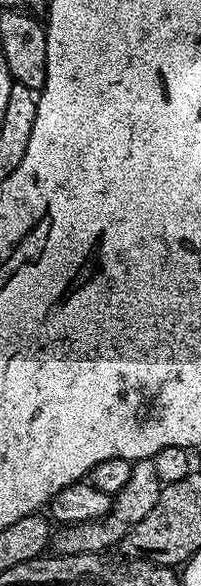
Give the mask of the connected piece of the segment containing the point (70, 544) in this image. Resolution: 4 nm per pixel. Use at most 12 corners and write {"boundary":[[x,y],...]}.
{"boundary":[[136,459],[129,485],[104,519],[63,525],[61,555],[119,545],[157,505],[164,483],[154,461]]}

